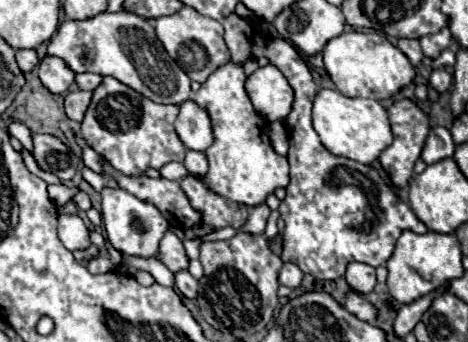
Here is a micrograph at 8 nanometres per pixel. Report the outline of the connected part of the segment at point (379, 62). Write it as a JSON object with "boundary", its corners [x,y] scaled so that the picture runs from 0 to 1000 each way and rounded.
{"boundary":[[[735,94],[709,117],[688,146],[692,199],[705,234],[735,281],[769,281],[821,292],[846,275],[859,251],[876,246],[885,228],[885,193],[872,170],[825,117],[812,94]]]}

